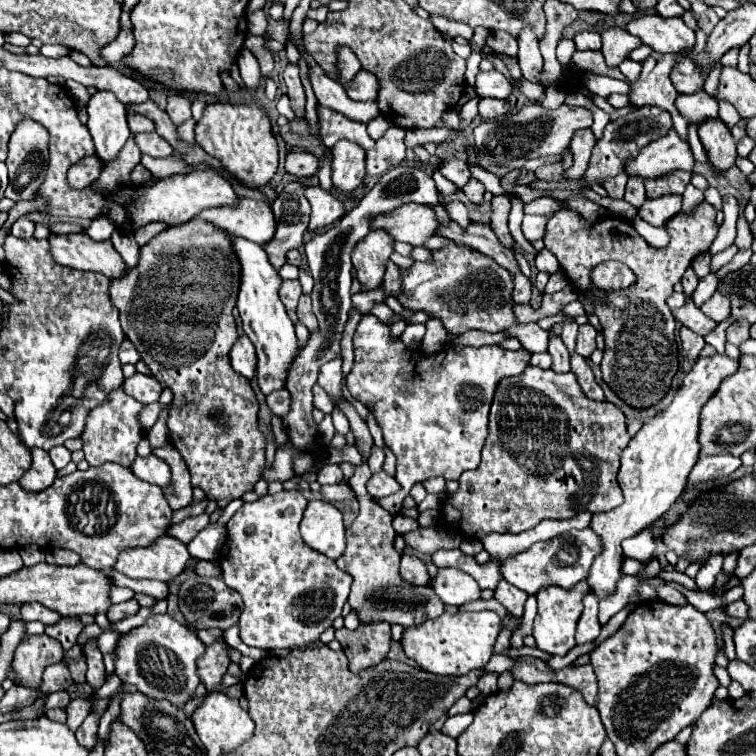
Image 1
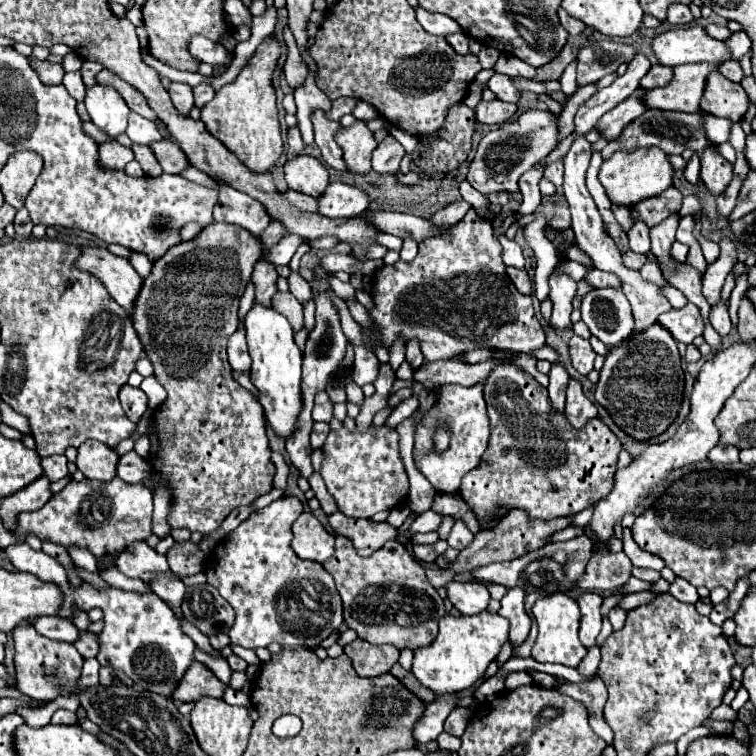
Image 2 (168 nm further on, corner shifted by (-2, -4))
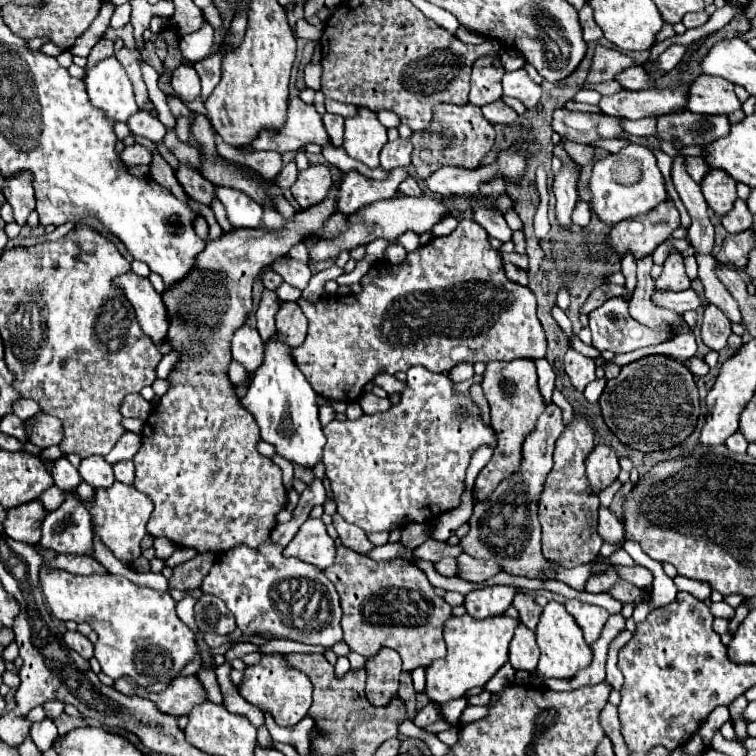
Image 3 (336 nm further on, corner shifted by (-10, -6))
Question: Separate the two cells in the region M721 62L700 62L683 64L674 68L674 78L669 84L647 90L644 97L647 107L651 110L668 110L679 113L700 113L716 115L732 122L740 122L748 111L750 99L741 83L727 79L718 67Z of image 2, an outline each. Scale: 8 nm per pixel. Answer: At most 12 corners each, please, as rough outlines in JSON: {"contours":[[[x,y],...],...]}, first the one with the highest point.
{"contours":[[[721,62],[683,64],[669,84],[647,90],[651,110],[700,113]],[[710,72],[700,112],[740,122],[750,99],[741,83]]]}

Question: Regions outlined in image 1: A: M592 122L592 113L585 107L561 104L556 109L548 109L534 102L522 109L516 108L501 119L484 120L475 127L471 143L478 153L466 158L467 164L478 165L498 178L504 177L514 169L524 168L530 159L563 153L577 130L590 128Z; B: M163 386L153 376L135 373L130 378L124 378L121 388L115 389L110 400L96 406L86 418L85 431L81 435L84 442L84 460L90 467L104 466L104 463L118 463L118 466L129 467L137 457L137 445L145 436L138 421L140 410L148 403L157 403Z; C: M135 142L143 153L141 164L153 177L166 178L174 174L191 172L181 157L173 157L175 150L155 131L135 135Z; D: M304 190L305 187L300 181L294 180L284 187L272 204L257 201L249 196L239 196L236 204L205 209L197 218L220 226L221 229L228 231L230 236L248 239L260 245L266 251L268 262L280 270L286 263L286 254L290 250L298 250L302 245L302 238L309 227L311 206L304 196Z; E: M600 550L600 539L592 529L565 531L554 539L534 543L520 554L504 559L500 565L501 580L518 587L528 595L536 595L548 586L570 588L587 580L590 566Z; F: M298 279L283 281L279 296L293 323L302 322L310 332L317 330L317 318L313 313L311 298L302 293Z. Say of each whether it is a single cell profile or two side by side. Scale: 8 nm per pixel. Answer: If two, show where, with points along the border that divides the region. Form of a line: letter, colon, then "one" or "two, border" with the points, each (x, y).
A: one
B: two, border (120, 388), (132, 396), (144, 405)
C: two, border (143, 154), (154, 157), (172, 156)
D: two, border (271, 204), (270, 207), (276, 224), (275, 230), (271, 237), (260, 245)
E: one
F: two, border (302, 293), (298, 297), (296, 306), (296, 315), (299, 321)

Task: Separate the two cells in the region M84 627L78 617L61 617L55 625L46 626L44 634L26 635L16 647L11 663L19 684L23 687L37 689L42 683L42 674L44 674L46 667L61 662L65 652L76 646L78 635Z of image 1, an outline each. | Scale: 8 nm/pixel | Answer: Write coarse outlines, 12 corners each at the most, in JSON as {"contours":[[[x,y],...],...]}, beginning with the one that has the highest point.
{"contours":[[[61,617],[44,634],[68,652],[84,627],[78,617]],[[46,634],[26,635],[11,666],[20,685],[37,689],[65,652]]]}

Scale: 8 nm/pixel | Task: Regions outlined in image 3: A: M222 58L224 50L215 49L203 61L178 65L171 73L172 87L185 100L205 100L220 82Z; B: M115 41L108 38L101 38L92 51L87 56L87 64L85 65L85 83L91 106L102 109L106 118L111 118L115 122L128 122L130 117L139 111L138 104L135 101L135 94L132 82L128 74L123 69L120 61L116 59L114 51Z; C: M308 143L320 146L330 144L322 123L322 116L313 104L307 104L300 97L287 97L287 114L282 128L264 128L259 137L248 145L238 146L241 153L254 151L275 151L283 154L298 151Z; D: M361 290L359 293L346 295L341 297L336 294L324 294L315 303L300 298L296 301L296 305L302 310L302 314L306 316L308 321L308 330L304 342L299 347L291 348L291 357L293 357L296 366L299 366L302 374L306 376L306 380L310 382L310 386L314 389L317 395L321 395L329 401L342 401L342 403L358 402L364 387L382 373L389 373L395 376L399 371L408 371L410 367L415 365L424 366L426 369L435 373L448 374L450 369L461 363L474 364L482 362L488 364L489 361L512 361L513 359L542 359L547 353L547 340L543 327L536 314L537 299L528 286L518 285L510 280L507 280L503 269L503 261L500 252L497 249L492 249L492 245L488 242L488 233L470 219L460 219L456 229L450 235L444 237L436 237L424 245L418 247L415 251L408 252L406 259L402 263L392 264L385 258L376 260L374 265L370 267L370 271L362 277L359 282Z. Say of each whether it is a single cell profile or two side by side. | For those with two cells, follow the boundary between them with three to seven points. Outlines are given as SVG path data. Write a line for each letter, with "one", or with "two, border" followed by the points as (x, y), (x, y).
A: two, border (193, 65), (200, 80), (200, 98)
B: two, border (114, 55), (111, 54), (102, 58), (92, 66), (85, 68)
C: one
D: one

